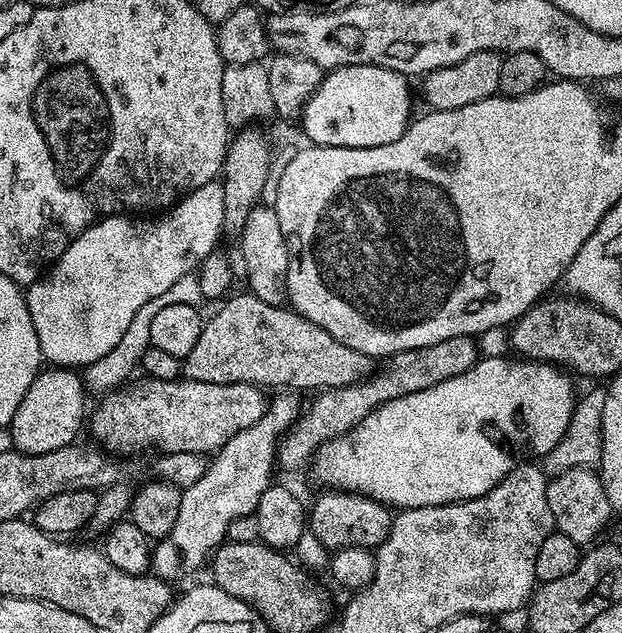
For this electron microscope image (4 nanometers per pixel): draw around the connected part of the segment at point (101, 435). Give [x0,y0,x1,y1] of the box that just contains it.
[87,381,267,456]

